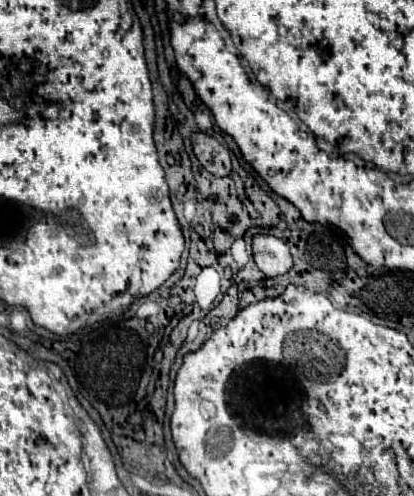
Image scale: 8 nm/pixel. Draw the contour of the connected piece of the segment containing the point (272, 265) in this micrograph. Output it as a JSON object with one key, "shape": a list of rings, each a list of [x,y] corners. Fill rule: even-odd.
{"shape":[[[255,234],[251,248],[253,248],[253,260],[255,260],[257,268],[269,278],[285,274],[293,266],[291,250],[289,250],[287,242],[281,238]]]}

